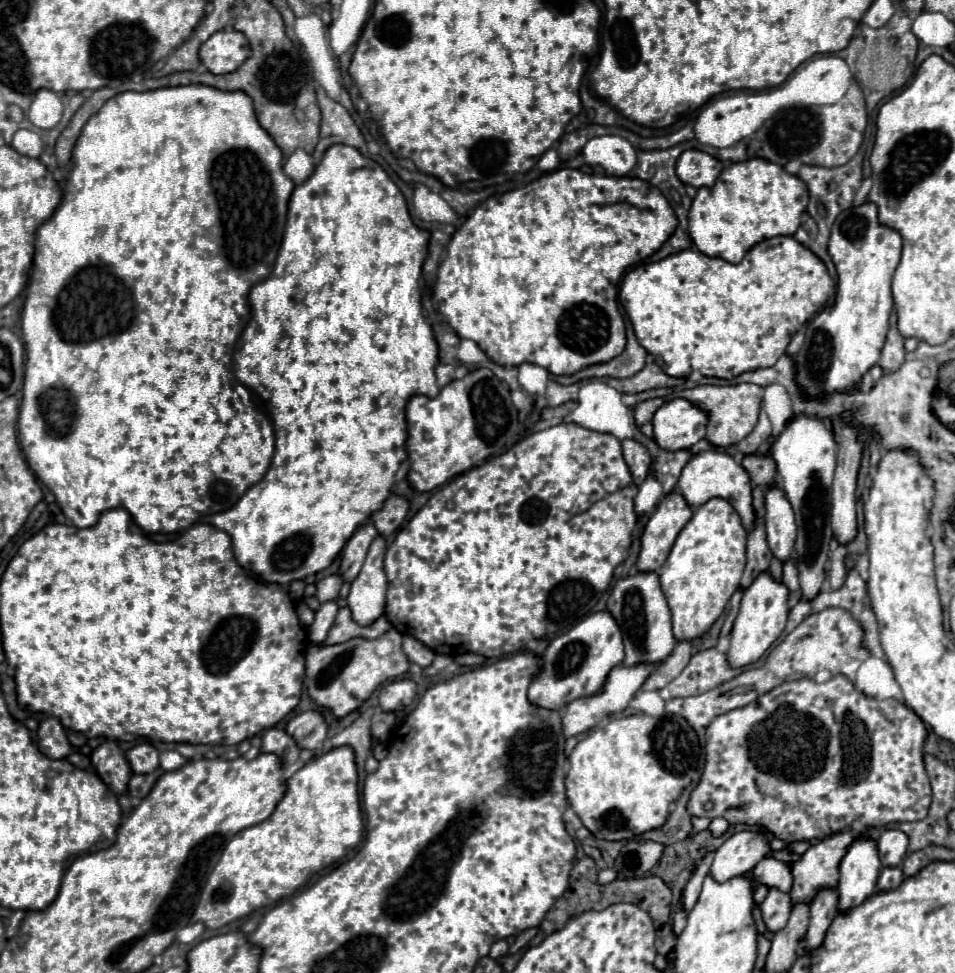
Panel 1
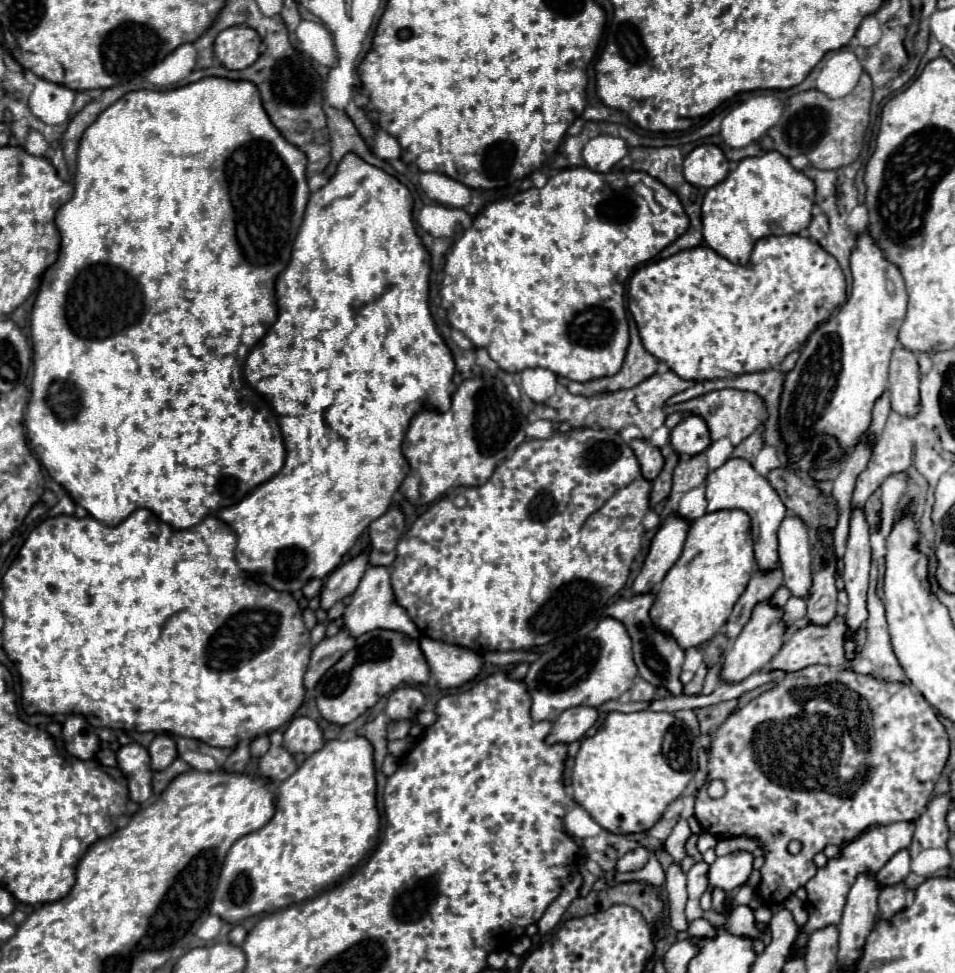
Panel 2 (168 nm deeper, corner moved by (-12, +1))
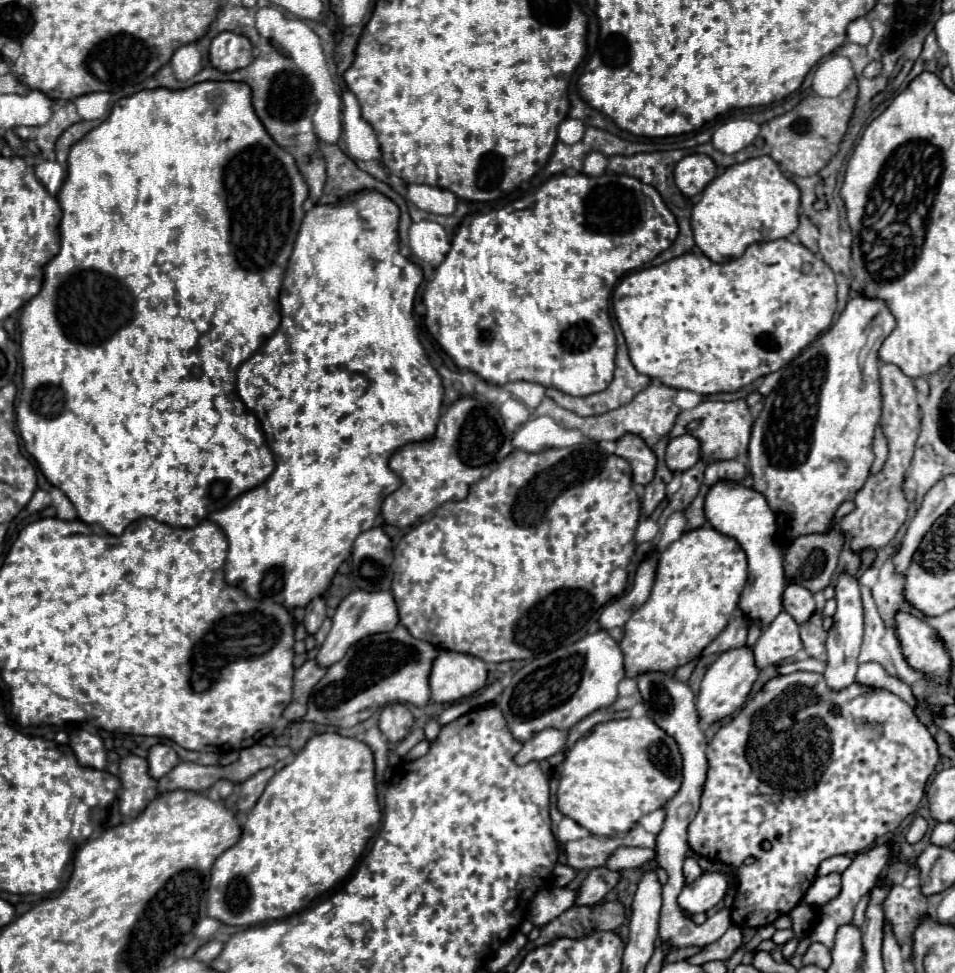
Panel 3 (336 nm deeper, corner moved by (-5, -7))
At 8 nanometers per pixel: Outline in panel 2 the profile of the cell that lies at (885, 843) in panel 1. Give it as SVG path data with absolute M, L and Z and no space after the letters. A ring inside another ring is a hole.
M900 849L884 867L882 871L876 873L880 887L884 885L894 885L906 879L906 875L910 873L910 851L908 849Z

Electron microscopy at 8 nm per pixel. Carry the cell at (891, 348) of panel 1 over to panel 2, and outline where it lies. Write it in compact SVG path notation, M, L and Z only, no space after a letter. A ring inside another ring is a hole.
M902 345L892 353L888 389L892 393L892 409L902 415L914 415L918 411L918 361L916 355Z

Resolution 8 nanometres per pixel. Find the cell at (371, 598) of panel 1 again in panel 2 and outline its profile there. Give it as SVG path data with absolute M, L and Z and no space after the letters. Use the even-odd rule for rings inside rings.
M372 565L366 569L358 589L352 595L352 603L344 611L344 627L350 631L352 637L360 637L362 633L368 633L374 629L400 631L412 639L420 637L420 631L416 629L416 625L412 625L412 619L408 617L408 613L396 605L394 593L390 587L390 573L388 573L388 567L384 565Z

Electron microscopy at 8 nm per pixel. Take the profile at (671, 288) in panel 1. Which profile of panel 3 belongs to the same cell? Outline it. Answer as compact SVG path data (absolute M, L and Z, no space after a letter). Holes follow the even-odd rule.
M775 239L775 241L765 241L765 243L753 243L747 247L743 257L731 259L727 263L713 263L703 253L685 253L685 255L675 257L663 265L633 271L633 273L625 275L621 279L621 283L613 289L611 301L613 301L615 319L621 327L621 333L625 337L625 343L629 349L629 359L633 361L633 365L639 373L645 373L651 379L659 379L663 385L673 387L673 389L687 389L687 391L693 391L697 395L717 395L717 393L735 393L735 391L751 385L759 377L769 375L773 371L779 371L793 357L797 357L803 347L813 343L825 329L829 329L835 307L837 307L835 291L837 291L837 285L835 285L833 271L823 259L813 255L801 243L791 243L789 239Z

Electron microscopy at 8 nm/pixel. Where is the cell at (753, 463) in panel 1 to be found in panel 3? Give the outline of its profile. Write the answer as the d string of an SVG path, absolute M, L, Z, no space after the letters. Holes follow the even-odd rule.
M845 501L834 514L833 527L829 533L813 533L813 535L805 535L805 537L799 537L793 541L793 545L785 551L785 579L787 579L787 583L797 583L797 585L809 589L811 593L817 593L829 585L844 544L844 536L837 530L837 523L843 515L851 513L853 509L855 509L853 501Z

